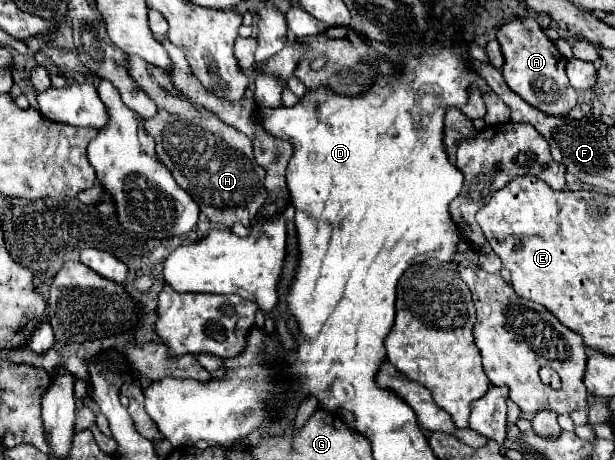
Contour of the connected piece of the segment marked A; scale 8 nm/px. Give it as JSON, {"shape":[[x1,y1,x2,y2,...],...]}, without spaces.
{"shape":[[514,18,498,30,498,44,504,54,502,76,510,90,524,98,534,108,542,110,548,116,568,114,578,104,576,90,568,84,566,78,566,58,558,52,554,42,546,38,542,26,534,18]]}

